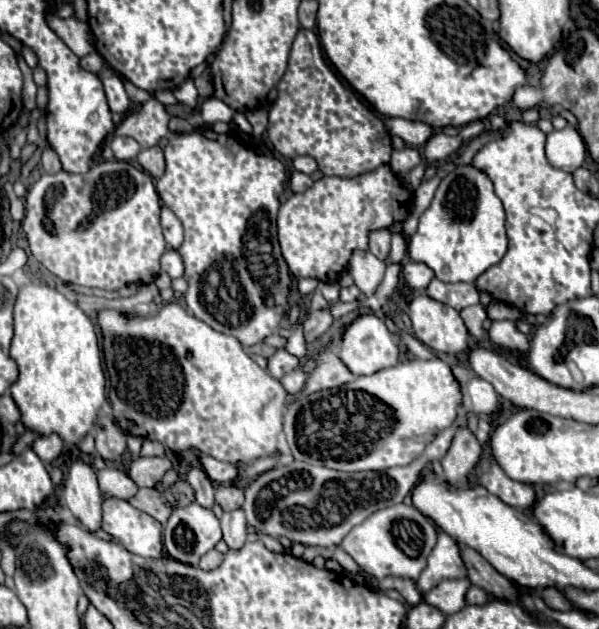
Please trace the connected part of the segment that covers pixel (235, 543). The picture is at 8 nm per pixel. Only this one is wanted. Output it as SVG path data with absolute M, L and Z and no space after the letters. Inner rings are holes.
M243 508L223 512L221 516L221 530L223 530L223 540L231 548L241 548L247 540L247 522L245 522L245 512Z

